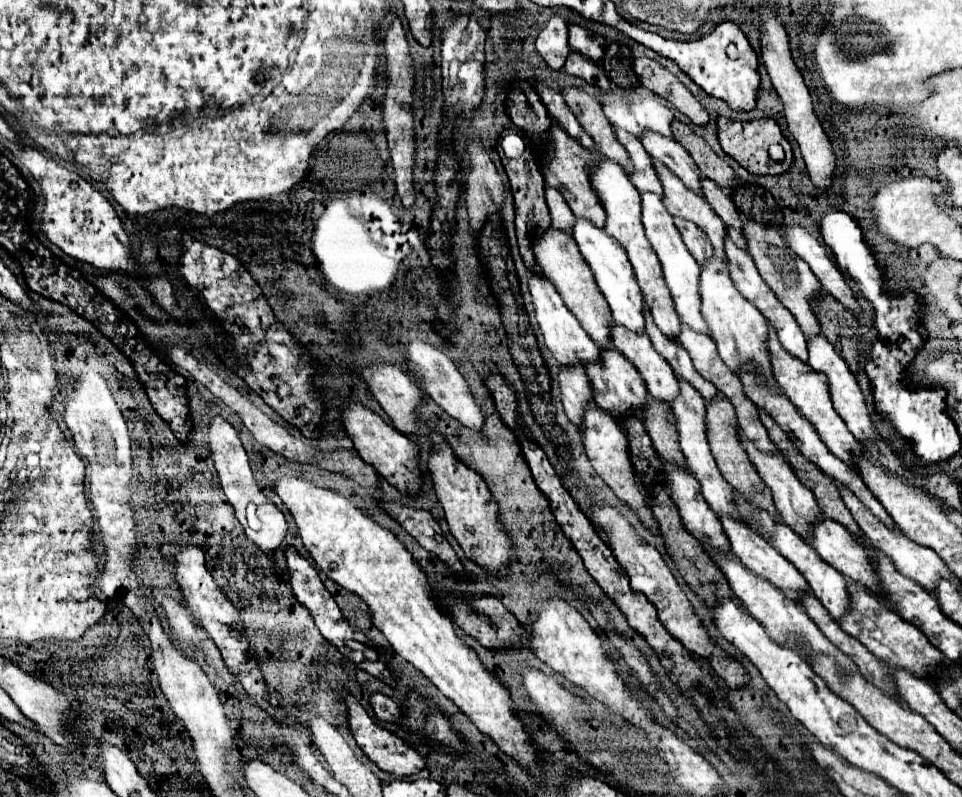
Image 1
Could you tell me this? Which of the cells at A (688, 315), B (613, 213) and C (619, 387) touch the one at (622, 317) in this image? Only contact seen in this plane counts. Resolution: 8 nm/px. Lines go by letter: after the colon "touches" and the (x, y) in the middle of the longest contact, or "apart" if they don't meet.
A: apart
B: touches (629, 261)
C: apart

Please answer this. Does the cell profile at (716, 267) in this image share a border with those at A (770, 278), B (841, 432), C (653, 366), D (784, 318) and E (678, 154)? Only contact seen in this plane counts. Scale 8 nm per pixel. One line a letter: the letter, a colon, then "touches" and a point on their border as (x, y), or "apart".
A: apart
B: touches (769, 355)
C: apart
D: touches (743, 294)
E: apart

